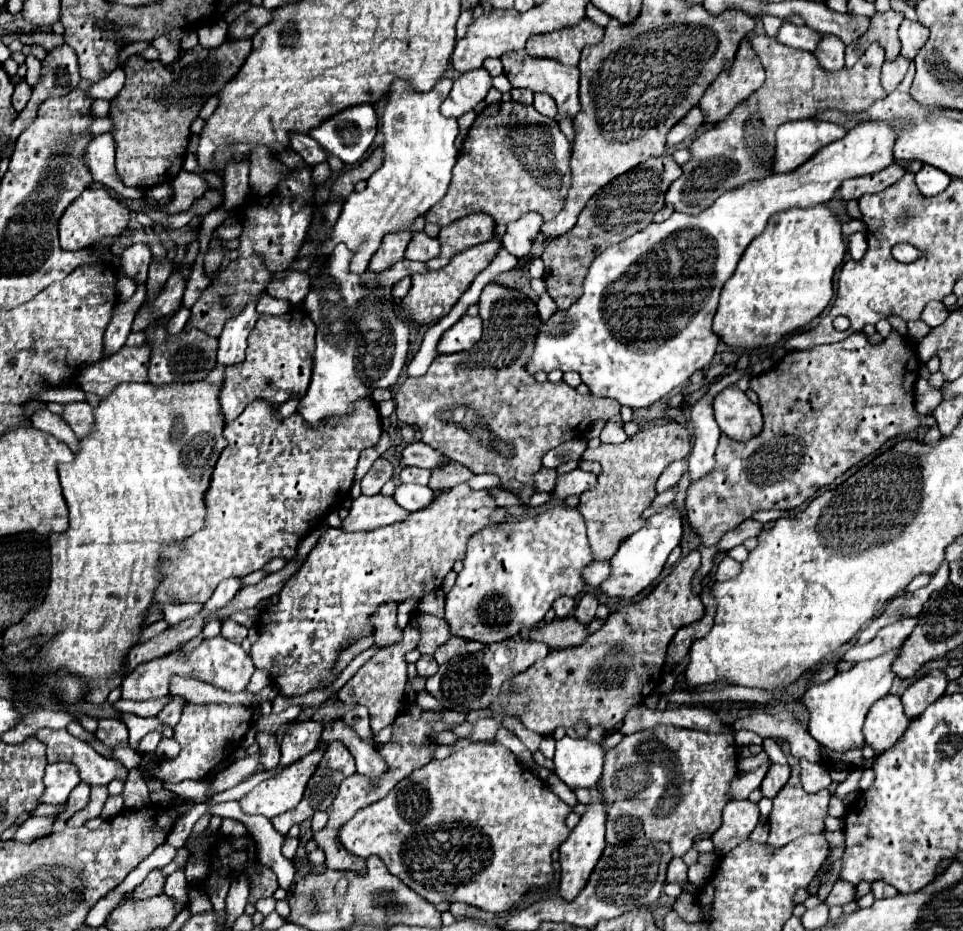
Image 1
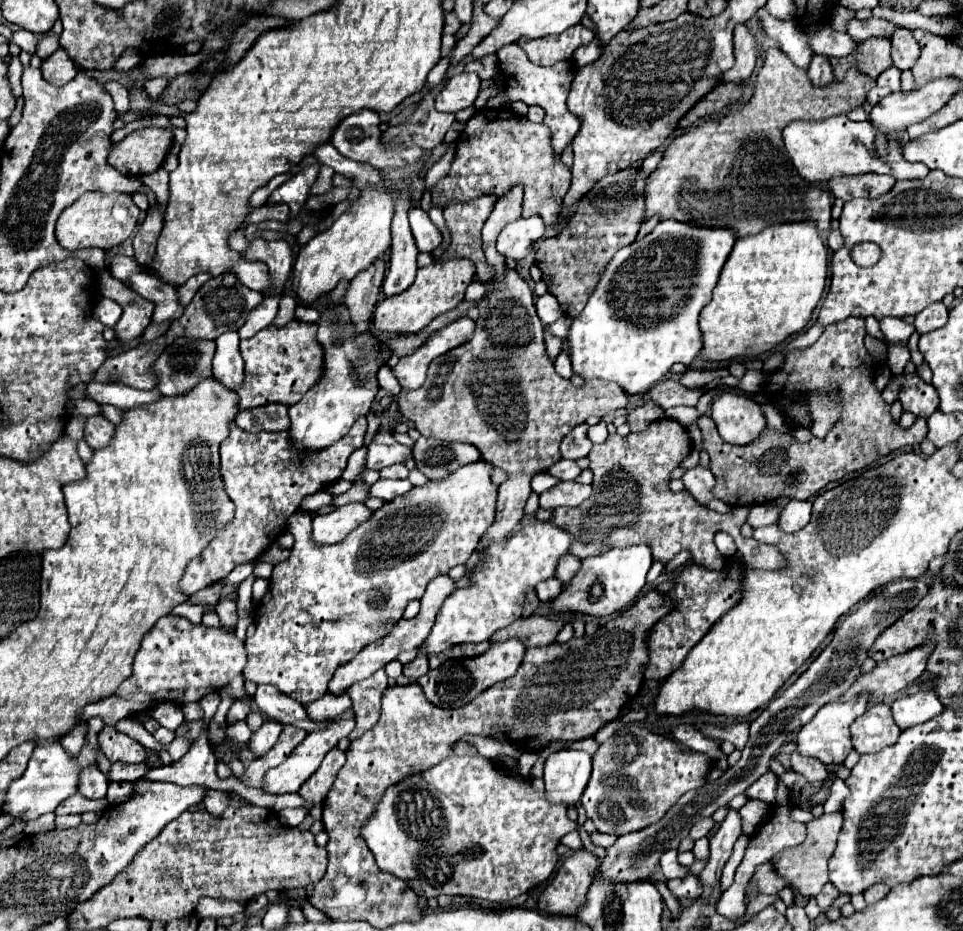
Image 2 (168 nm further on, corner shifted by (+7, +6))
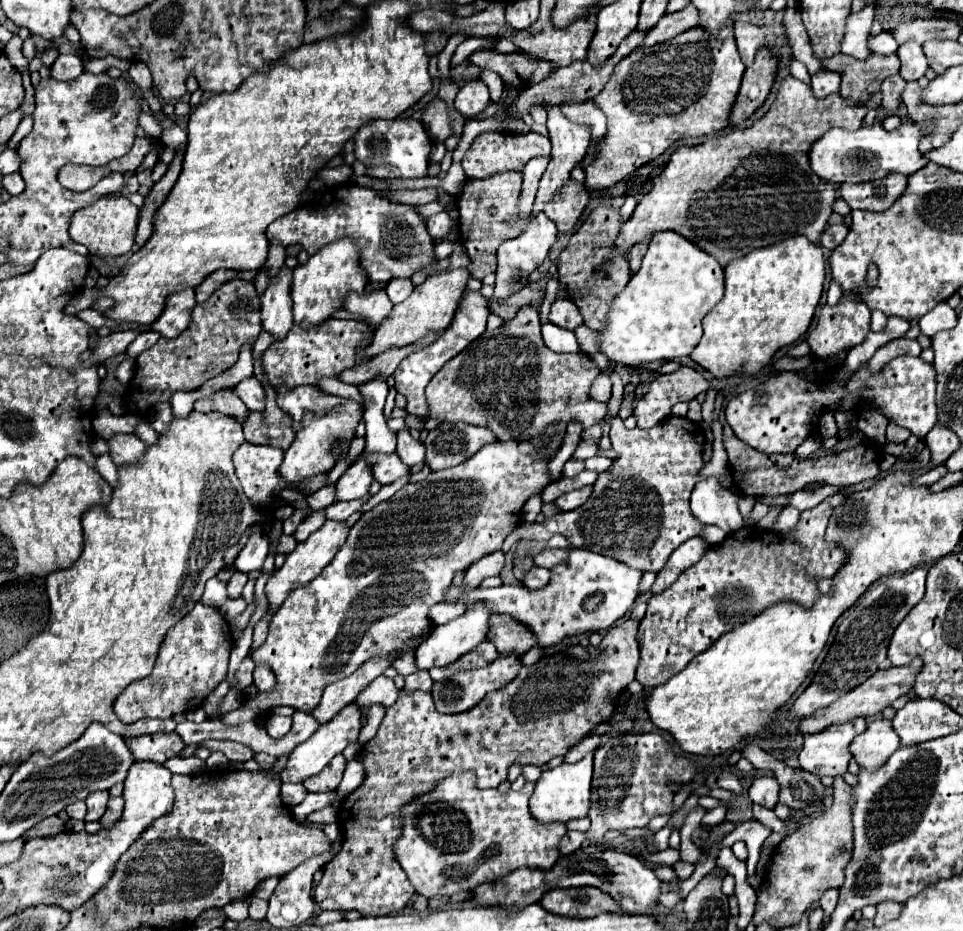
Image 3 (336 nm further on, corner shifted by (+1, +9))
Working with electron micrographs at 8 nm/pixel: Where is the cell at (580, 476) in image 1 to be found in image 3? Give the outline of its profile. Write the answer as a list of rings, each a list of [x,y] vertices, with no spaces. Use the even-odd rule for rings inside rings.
[[[586,485],[586,487],[582,487],[582,489],[574,489],[574,491],[570,491],[570,493],[560,495],[560,497],[554,501],[554,505],[556,505],[558,509],[562,509],[562,511],[572,511],[572,509],[584,505],[584,501],[590,497],[590,493],[592,493],[592,487]]]

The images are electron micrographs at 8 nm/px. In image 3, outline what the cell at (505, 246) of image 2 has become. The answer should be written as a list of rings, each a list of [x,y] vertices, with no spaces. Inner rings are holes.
[[[544,213],[532,215],[528,221],[528,227],[512,239],[506,239],[500,247],[498,247],[498,271],[496,271],[496,285],[494,285],[494,299],[506,299],[510,293],[522,289],[526,285],[526,277],[546,259],[548,249],[552,247],[552,243],[556,241],[558,229],[554,225],[552,219],[548,219]]]

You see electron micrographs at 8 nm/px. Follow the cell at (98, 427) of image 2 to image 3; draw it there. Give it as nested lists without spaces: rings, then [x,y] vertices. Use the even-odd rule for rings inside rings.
[[[116,433],[108,439],[110,457],[116,465],[124,465],[130,461],[138,461],[140,453],[144,453],[144,443],[132,433]]]

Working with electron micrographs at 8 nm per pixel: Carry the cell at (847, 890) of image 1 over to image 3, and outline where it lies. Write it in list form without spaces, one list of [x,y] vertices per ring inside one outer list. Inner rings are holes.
[[[828,889],[828,893],[822,895],[820,907],[824,909],[826,915],[832,915],[832,911],[834,911],[834,907],[836,907],[836,901],[838,901],[838,889]]]

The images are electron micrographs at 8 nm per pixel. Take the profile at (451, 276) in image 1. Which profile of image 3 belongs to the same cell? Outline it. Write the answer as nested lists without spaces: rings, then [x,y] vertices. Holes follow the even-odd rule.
[[[466,267],[460,269],[448,269],[448,271],[440,271],[434,275],[428,275],[424,283],[420,283],[412,295],[394,305],[390,317],[386,317],[380,325],[380,329],[376,329],[372,343],[368,345],[368,353],[378,355],[390,347],[402,347],[402,345],[410,345],[414,341],[418,341],[420,337],[424,337],[428,331],[436,331],[436,329],[444,329],[450,325],[450,321],[454,319],[454,313],[460,305],[460,299],[466,291],[466,283],[470,279],[470,273]]]

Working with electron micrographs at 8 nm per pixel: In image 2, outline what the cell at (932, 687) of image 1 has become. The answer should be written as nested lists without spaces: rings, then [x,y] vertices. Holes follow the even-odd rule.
[[[920,690],[914,696],[900,696],[892,704],[892,716],[900,730],[912,728],[916,724],[922,724],[926,720],[932,720],[934,716],[942,714],[944,706],[934,696],[934,690]]]

